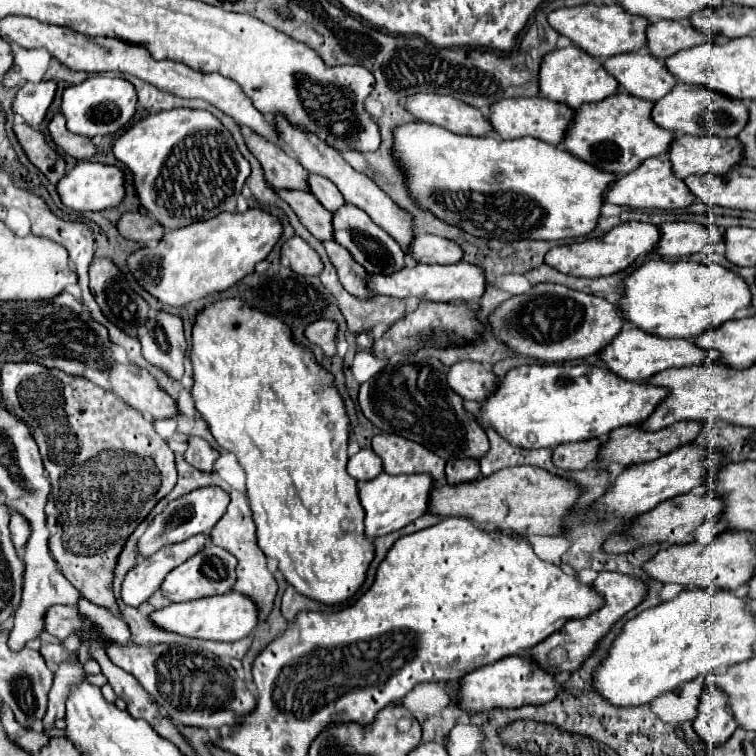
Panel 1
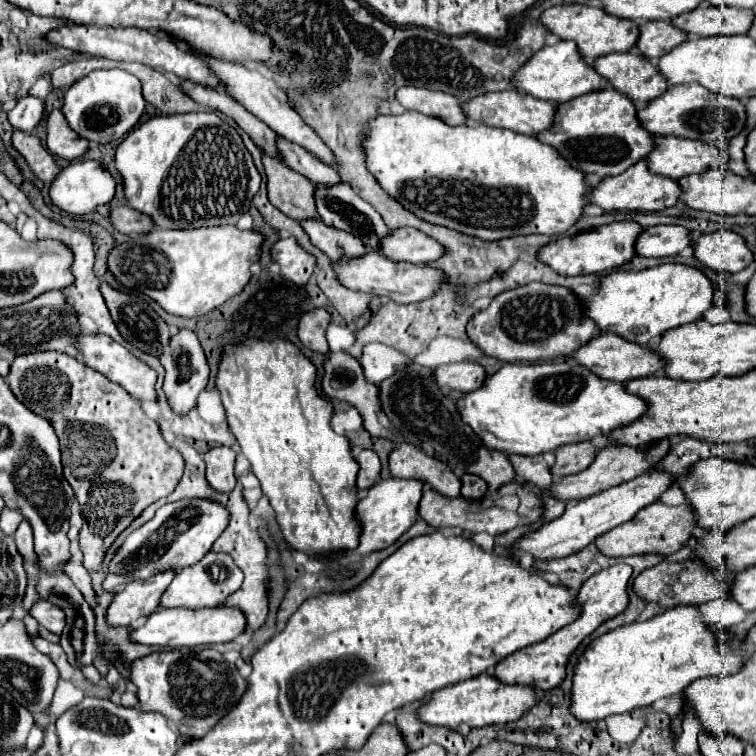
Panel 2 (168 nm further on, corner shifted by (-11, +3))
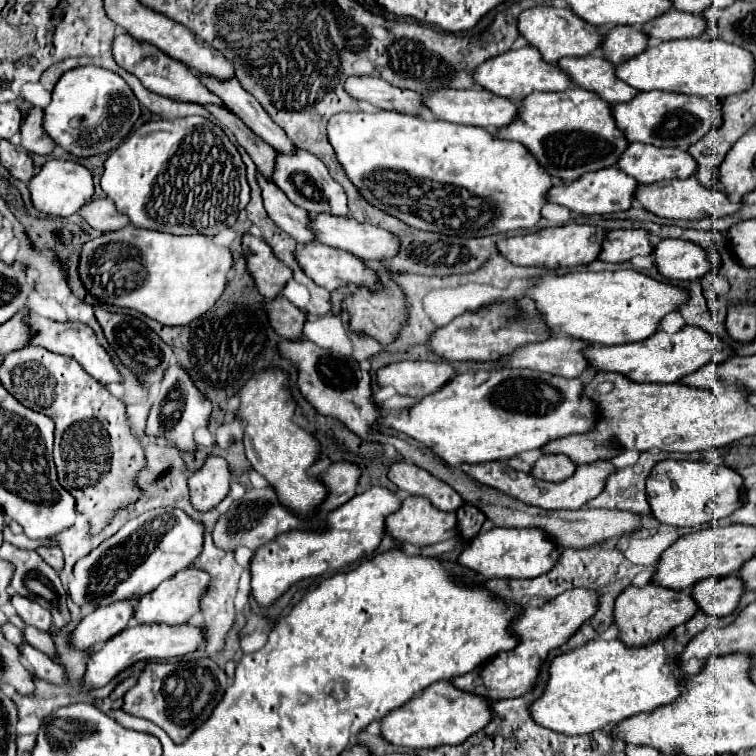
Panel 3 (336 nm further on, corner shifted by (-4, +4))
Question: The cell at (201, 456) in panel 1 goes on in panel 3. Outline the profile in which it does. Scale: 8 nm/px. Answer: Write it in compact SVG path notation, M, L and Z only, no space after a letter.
M209 456L205 466L187 480L187 486L189 500L195 510L207 512L215 508L229 494L231 472L227 462L219 456Z

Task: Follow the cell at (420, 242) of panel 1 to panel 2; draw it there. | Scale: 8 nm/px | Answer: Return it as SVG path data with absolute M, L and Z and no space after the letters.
M412 227L396 229L388 239L382 241L382 255L394 261L410 261L416 265L426 265L444 255L444 245L436 243L430 235L416 231Z

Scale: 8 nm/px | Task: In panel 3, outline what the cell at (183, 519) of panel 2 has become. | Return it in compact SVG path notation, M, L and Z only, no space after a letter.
M171 506L149 510L129 520L117 534L103 540L85 558L77 560L73 580L69 582L69 596L83 614L117 600L137 600L153 592L163 580L173 578L179 570L189 568L201 554L201 546L203 526L183 514L183 510Z

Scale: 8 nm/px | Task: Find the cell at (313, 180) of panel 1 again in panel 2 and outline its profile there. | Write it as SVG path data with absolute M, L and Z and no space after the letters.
M278 137L278 149L280 149L284 163L292 167L294 171L298 171L300 175L304 175L306 179L310 179L314 185L332 187L336 183L342 183L336 169L332 169L330 165L324 165L322 161L318 161L312 153L304 151L302 147Z

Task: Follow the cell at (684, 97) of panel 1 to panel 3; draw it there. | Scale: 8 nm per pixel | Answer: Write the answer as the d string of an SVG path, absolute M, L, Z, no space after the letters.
M661 90L639 92L633 100L615 104L611 108L611 114L617 128L625 134L627 142L643 142L643 144L653 144L657 148L687 150L709 130L721 126L721 112L707 98L661 92Z

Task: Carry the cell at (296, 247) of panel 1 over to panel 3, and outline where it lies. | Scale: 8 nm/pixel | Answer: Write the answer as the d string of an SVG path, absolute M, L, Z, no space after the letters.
M249 232L243 234L241 248L247 262L247 270L253 276L253 282L259 294L265 296L267 300L273 300L275 296L279 296L281 288L293 276L293 272L273 256L269 246L261 238Z

